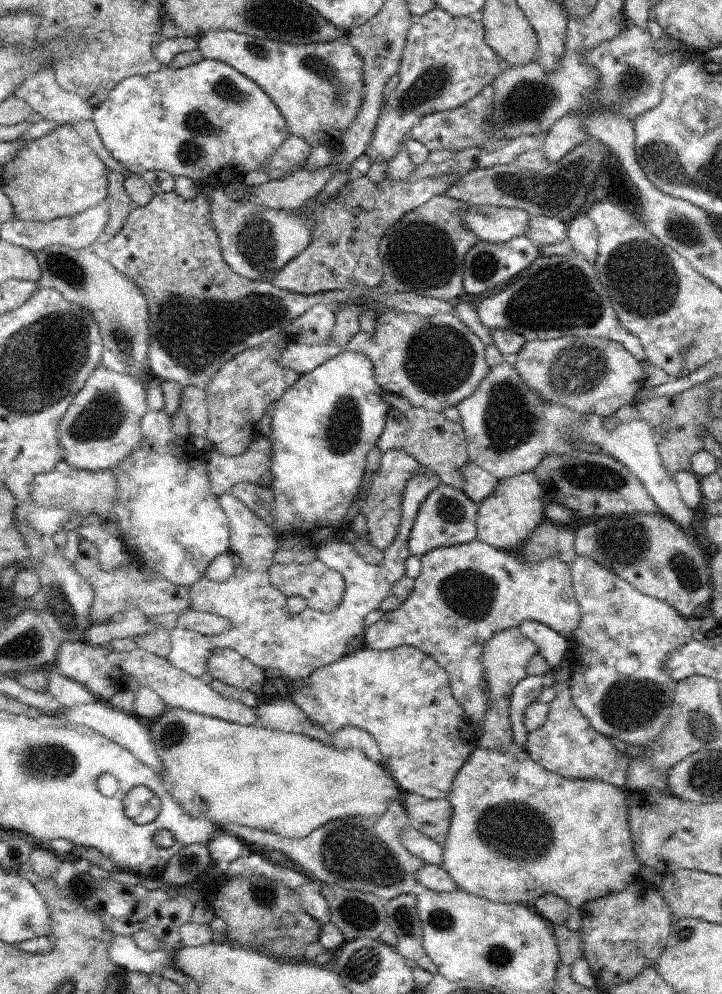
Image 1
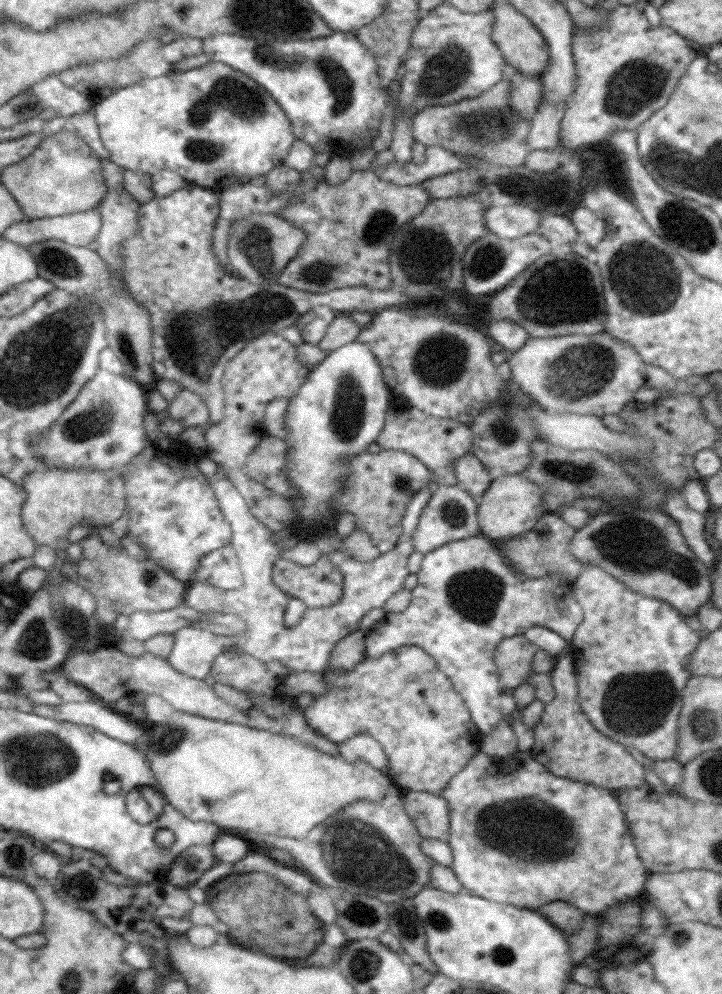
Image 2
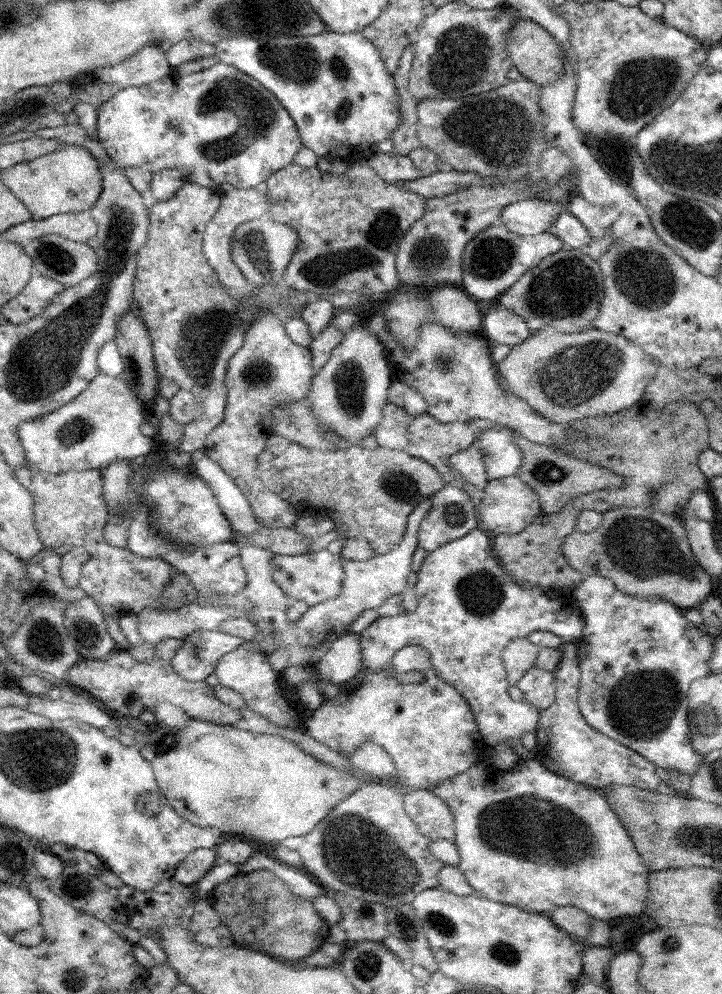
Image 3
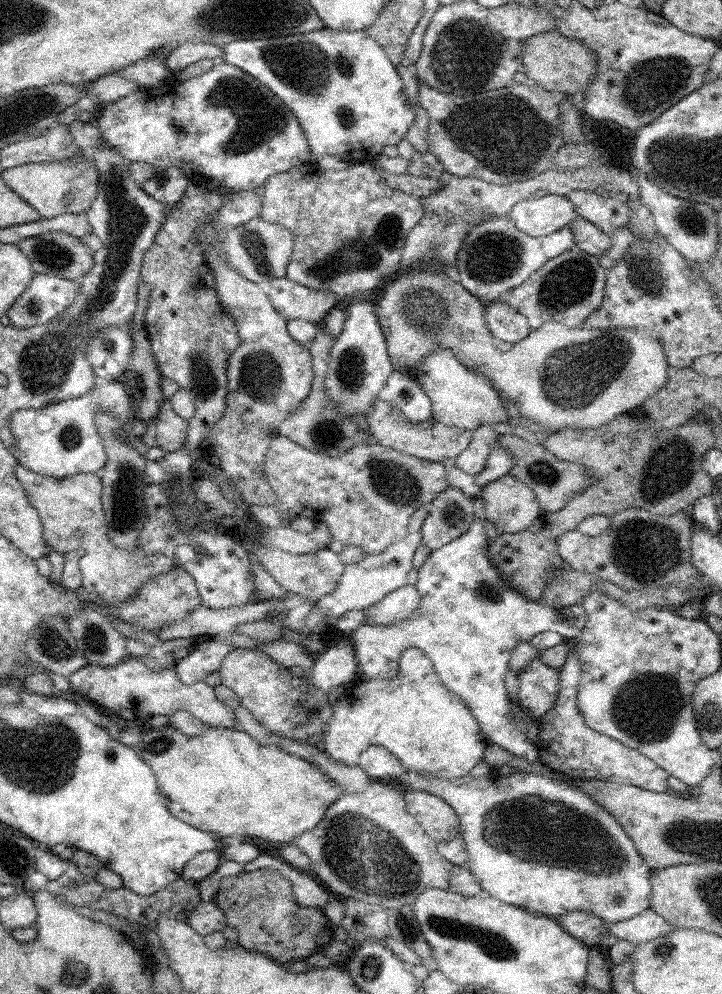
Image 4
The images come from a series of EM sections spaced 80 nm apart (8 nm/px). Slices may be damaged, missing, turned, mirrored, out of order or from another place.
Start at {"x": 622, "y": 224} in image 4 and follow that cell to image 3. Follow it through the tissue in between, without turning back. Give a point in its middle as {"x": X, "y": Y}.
{"x": 598, "y": 220}

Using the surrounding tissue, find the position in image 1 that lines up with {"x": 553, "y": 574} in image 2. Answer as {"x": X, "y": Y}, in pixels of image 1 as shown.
{"x": 553, "y": 574}

